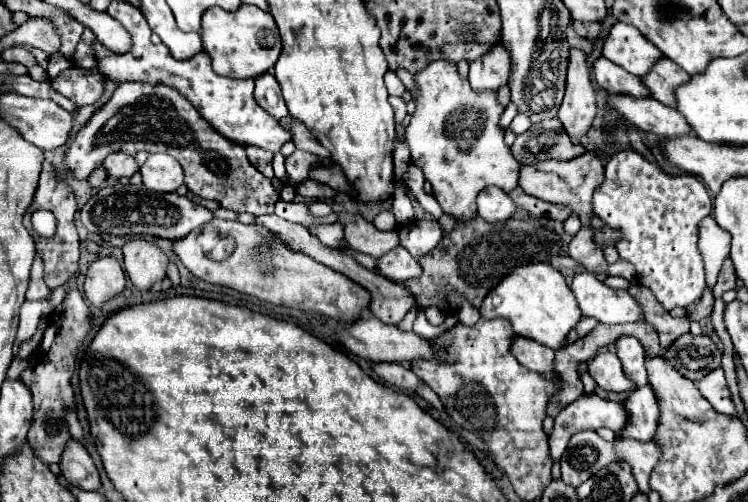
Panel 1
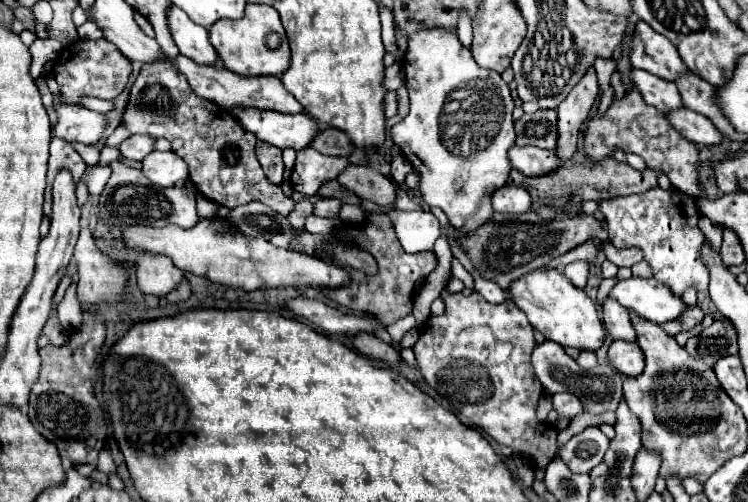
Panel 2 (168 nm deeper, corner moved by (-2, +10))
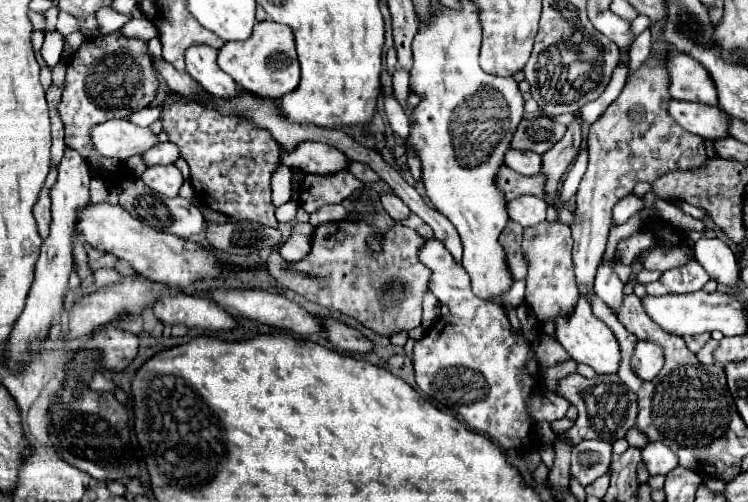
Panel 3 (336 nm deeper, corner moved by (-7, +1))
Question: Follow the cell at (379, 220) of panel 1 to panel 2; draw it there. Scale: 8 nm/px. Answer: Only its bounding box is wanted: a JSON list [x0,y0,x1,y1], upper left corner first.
[337,165,397,205]

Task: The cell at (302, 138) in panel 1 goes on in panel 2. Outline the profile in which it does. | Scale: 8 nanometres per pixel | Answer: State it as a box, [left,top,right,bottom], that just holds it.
[311,129,353,157]

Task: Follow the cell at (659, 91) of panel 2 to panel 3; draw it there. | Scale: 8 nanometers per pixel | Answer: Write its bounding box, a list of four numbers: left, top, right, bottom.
[668,100,728,140]

